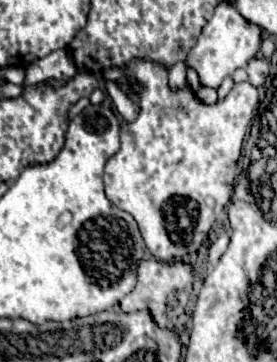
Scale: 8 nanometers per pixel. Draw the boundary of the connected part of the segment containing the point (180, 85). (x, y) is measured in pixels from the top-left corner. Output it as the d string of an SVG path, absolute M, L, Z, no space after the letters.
M178 62L178 64L170 70L168 80L170 80L170 88L172 88L174 92L184 90L184 86L186 86L186 66L184 66L182 62Z

